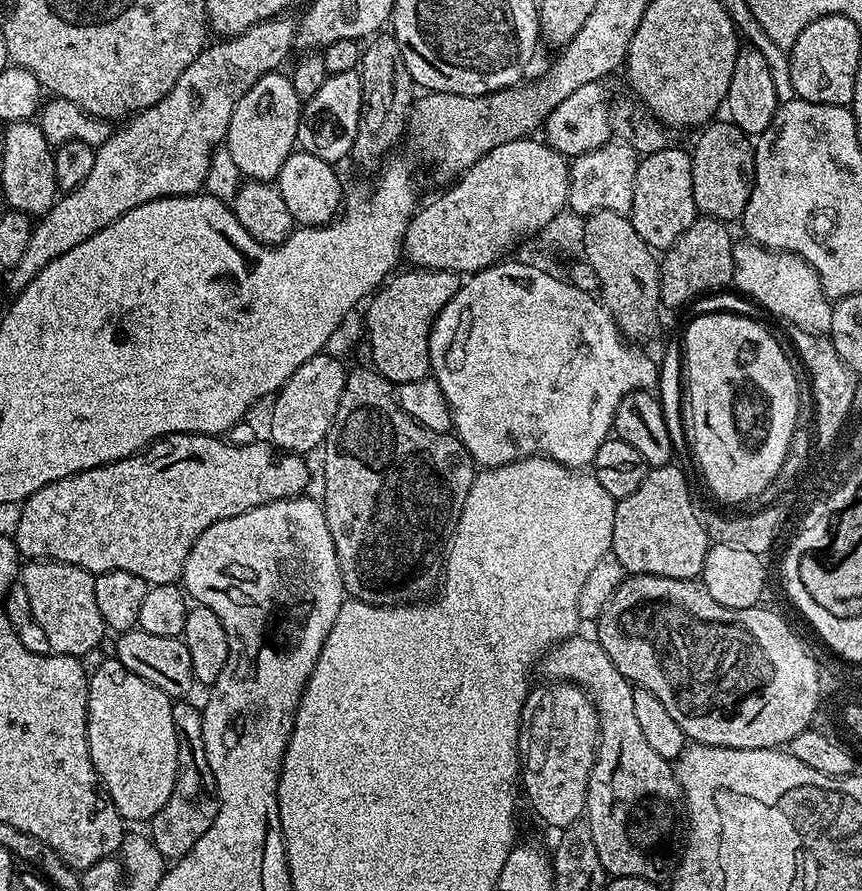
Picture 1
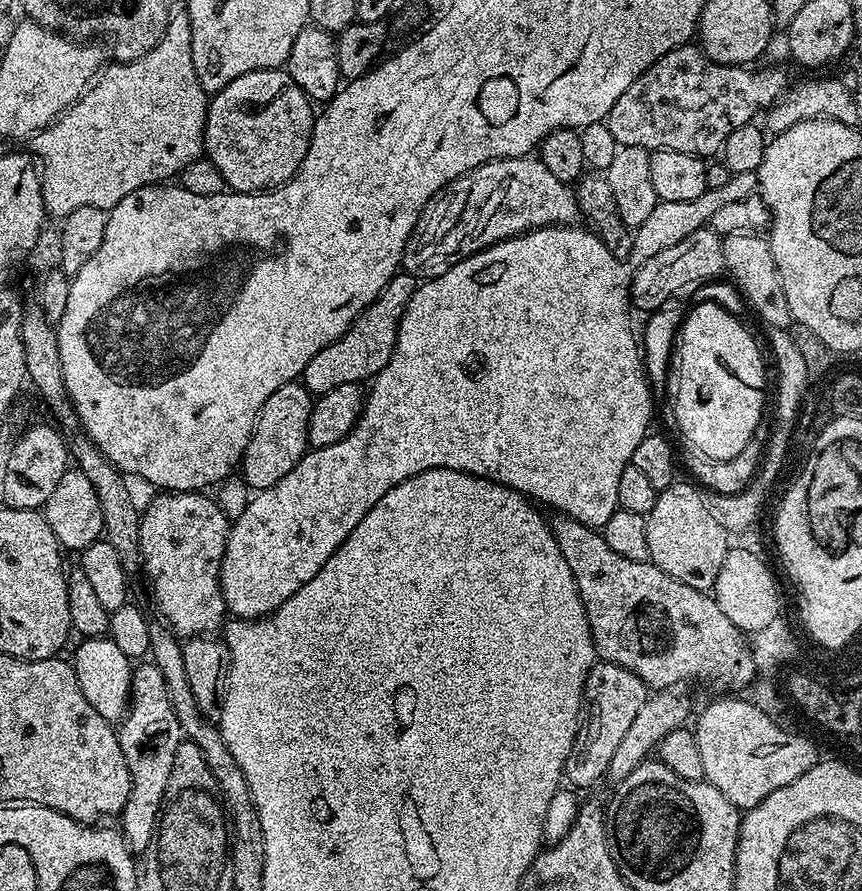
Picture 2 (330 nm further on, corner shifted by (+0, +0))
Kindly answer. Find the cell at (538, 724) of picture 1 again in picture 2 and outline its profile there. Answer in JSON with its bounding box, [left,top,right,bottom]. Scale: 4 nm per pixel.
[563,662,650,789]

